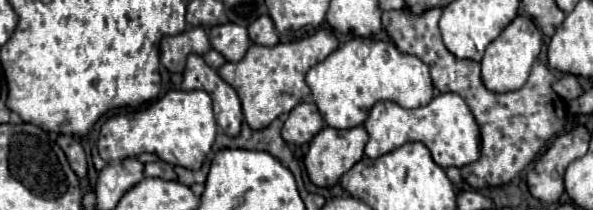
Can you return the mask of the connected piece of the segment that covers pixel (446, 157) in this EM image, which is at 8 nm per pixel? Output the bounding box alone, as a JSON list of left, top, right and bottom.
[364,92,480,168]

